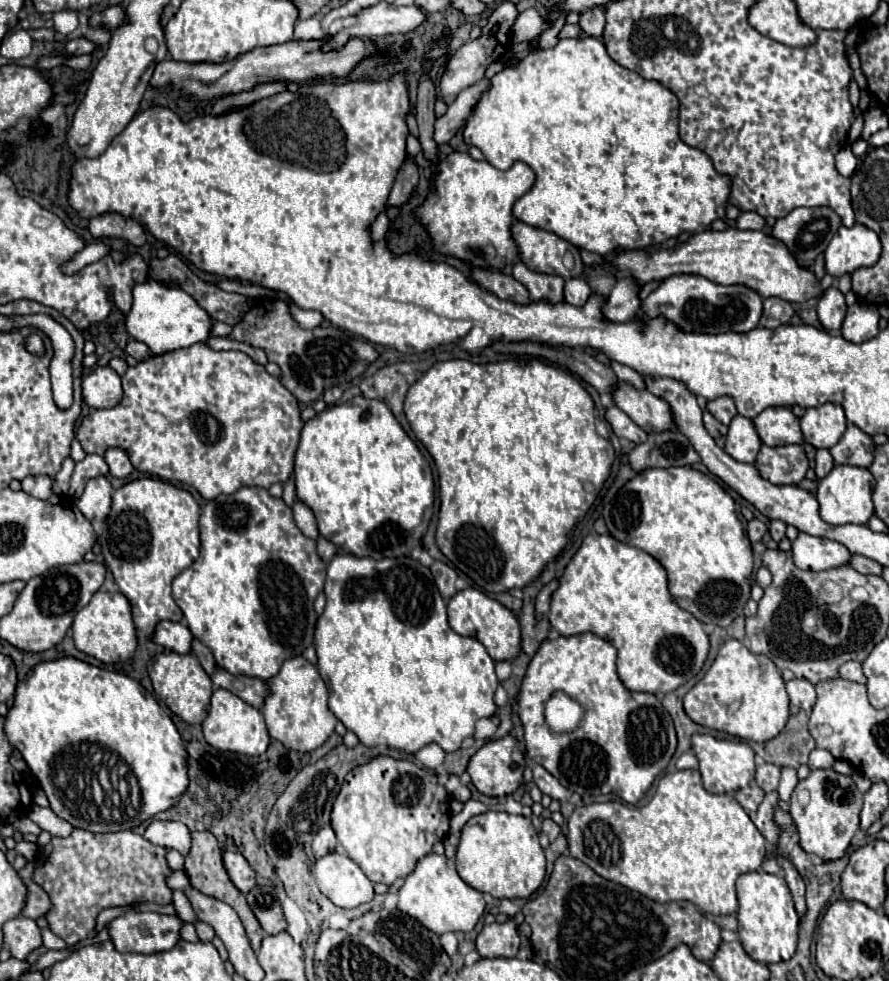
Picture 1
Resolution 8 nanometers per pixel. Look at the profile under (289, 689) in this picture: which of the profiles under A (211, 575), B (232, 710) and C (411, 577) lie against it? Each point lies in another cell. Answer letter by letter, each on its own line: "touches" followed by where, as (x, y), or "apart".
A: touches (282, 664)
B: touches (266, 724)
C: touches (327, 692)

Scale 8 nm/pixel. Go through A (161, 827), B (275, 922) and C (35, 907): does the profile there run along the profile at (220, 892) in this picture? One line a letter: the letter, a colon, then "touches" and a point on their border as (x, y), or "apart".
A: touches (190, 843)
B: touches (255, 915)
C: apart

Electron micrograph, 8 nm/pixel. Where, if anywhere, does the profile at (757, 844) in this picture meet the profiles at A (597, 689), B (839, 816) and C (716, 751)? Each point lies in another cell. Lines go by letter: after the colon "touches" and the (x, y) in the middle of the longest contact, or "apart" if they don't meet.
A: touches (658, 777)
B: apart
C: touches (706, 789)

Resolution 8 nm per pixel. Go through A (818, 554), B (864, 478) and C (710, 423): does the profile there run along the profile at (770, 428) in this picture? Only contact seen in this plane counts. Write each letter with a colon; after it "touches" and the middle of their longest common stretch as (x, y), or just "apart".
A: apart
B: apart
C: apart

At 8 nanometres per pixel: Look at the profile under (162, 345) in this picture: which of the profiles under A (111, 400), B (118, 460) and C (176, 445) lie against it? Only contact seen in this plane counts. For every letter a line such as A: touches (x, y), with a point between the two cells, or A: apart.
A: apart
B: apart
C: touches (178, 348)

